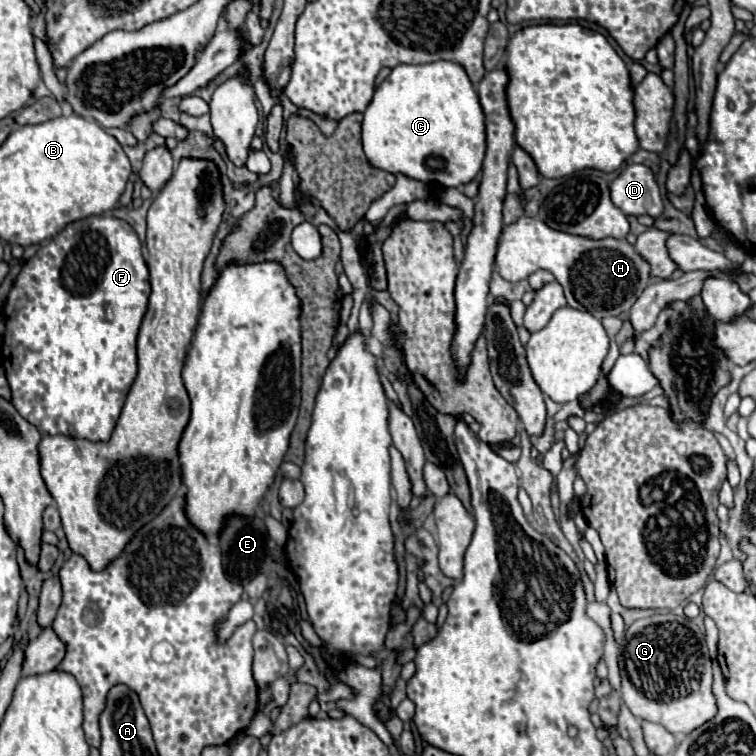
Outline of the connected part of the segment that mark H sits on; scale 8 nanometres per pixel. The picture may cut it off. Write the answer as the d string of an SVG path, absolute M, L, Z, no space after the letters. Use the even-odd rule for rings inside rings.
M520 217L516 223L506 225L500 235L496 251L496 271L506 281L526 279L538 269L554 273L558 283L564 287L568 305L594 315L596 319L612 317L630 311L638 295L648 287L650 267L636 253L626 239L586 239L562 231L550 229L546 223L534 217Z

